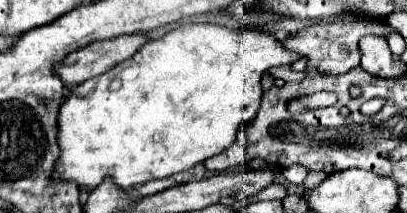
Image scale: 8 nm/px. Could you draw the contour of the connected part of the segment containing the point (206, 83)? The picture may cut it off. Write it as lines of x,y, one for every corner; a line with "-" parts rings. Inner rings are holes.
182,25
170,33
166,33
162,39
156,41
148,41
146,45
142,45
132,59
126,59
122,63
118,63
116,67
112,67
110,71
102,73
100,77
92,77
76,87
70,89
70,93
64,97
62,105
60,105
60,113
58,113
58,147
60,147
60,155
56,159
54,171
52,171
52,179
54,181
72,181
76,183
80,189
92,191
96,189
104,179
112,179
112,183
116,183
116,187
124,187
130,189
134,185
146,183
150,179
162,179
162,177
170,177
176,175
180,171
188,171
192,169
196,163
202,163
204,159
224,151
226,147
230,147
230,143
234,143
236,139
236,131
252,121
256,117
256,111
260,107
260,95
262,95
262,87
260,87
260,79
262,75
274,67
274,65
282,65
282,63
290,63
290,61
298,61
298,55
292,55
292,51
284,49
284,45
276,39
272,39
268,33
264,31
252,31
252,33
240,33
236,29
228,29
228,27
220,27
220,25

